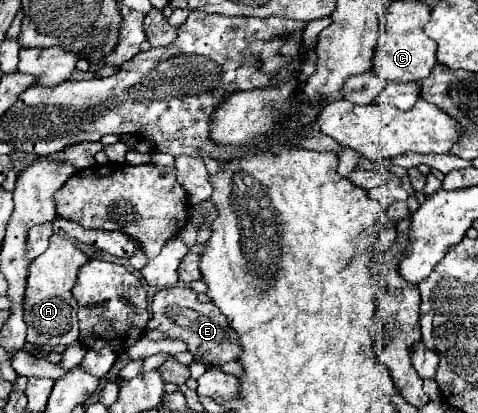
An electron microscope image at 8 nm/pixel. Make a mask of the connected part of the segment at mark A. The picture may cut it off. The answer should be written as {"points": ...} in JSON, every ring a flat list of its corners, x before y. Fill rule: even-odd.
{"points":[[50,236,50,248,38,256,30,268,28,268,28,286,26,286,26,298,24,298,24,322,28,324,28,342,30,344,62,344,68,346,74,340,78,340,78,320,76,310,78,304,72,298,72,286,76,282,78,270,82,264,86,264,90,258,78,250,78,246,60,236]]}

